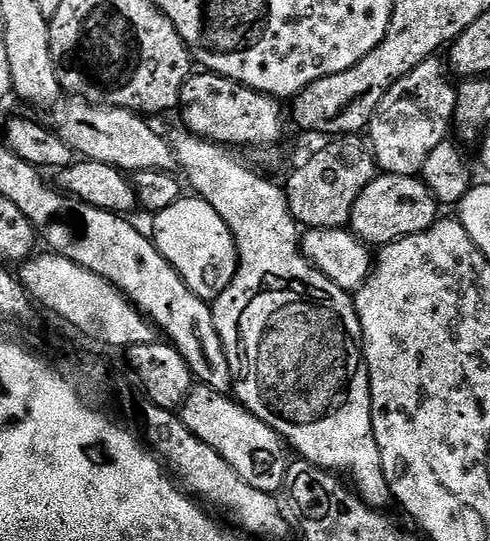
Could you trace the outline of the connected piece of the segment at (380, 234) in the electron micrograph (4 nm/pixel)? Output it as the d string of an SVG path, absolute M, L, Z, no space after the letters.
M379 174L368 185L364 193L356 197L350 213L348 230L357 239L374 249L387 247L390 243L416 233L424 233L440 218L440 204L432 197L428 185L417 175Z

